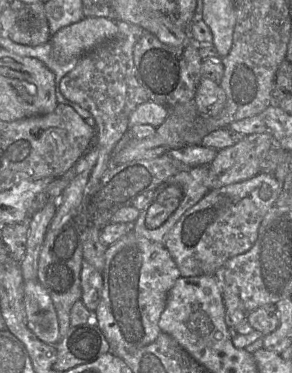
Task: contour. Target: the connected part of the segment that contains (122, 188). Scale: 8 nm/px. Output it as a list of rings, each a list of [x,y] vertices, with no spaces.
[[[167,153],[152,159],[133,160],[119,165],[111,165],[99,181],[85,193],[77,207],[58,222],[51,220],[39,254],[37,279],[50,295],[57,311],[60,339],[71,326],[72,306],[82,298],[83,245],[90,230],[103,229],[120,208],[131,206],[139,195],[155,190],[169,177],[191,168],[193,167],[172,158]]]

